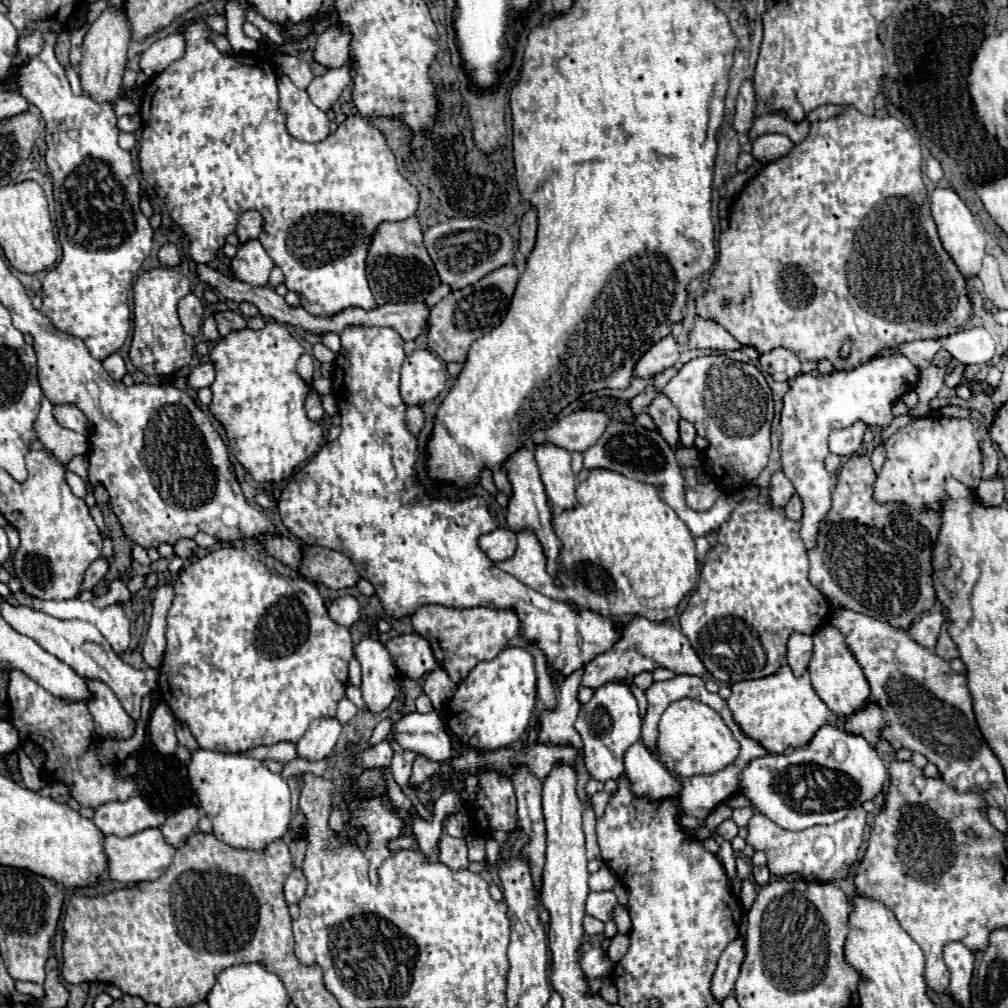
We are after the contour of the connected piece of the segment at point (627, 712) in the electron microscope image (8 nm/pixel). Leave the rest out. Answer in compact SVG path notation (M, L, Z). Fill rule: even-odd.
M609 682L597 688L593 698L581 706L575 730L583 740L583 762L589 774L599 782L619 778L623 774L625 750L641 738L641 718L631 686L627 682Z

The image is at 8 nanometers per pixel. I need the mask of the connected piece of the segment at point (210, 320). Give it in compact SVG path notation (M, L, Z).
M207 316L207 318L203 320L203 328L201 328L201 332L203 332L203 336L205 336L209 342L215 342L215 340L219 338L215 316Z

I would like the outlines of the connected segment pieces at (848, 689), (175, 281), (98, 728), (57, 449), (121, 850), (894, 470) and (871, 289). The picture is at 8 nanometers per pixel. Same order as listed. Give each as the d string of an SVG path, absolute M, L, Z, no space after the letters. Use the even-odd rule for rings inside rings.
M825 624L813 634L813 644L815 646L813 646L813 658L809 666L809 676L811 676L811 684L817 696L827 704L827 708L835 716L845 716L849 712L861 710L865 702L869 700L871 690L863 674L863 668L859 666L853 652L845 644L845 636L835 626Z
M147 270L137 278L133 286L135 330L129 358L143 374L169 376L191 362L195 340L183 332L177 316L177 304L187 294L191 294L191 282L175 270Z
M85 678L89 688L87 708L95 720L95 732L101 740L107 738L131 738L135 732L133 720L129 720L129 714L121 708L121 702L117 696L113 696L113 690L107 684L101 684L99 680Z
M43 398L39 418L35 420L35 432L43 446L51 450L51 454L61 464L69 464L73 456L85 454L89 450L88 438L57 424L57 420L53 418L53 404L47 398Z
M147 828L127 838L105 836L105 856L107 856L107 872L113 880L121 884L135 884L143 880L157 880L165 868L171 864L175 848L165 844L159 828Z
M915 418L911 424L899 428L885 442L887 458L873 484L873 498L881 504L885 502L905 502L913 508L933 508L939 510L945 498L943 480L953 476L971 488L981 482L983 454L979 442L973 434L973 424L969 420L957 418Z
M849 104L841 108L843 110L837 116L825 122L813 122L809 136L803 142L795 144L789 154L765 164L735 196L729 208L729 228L719 236L719 256L709 276L707 292L703 296L697 296L695 304L697 304L697 314L701 318L719 322L737 342L745 346L753 346L759 352L769 352L781 346L795 352L799 360L827 358L835 366L835 370L853 370L859 364L877 356L879 352L891 350L897 344L923 340L923 338L937 340L937 338L949 336L971 322L973 310L971 310L971 298L967 292L967 280L961 276L953 258L945 252L929 210L925 184L921 180L921 146L917 138L897 118L865 116ZM847 338L853 340L853 348L849 358L841 358L839 352Z

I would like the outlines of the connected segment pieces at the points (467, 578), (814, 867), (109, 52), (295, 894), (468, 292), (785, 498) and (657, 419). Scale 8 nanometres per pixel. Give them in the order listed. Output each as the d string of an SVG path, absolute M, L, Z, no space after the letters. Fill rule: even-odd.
M347 326L341 332L341 352L333 362L331 374L333 396L341 416L341 434L335 442L327 442L285 486L281 494L283 500L279 498L277 502L283 524L309 546L323 546L349 556L359 576L373 584L377 598L391 618L413 616L415 610L425 604L441 604L459 610L481 606L515 610L521 622L521 636L543 652L551 672L561 672L561 678L567 678L595 656L611 650L621 638L625 622L595 610L583 610L575 604L547 598L521 584L497 568L477 544L479 536L497 528L497 520L491 516L483 498L467 496L463 500L449 500L435 496L433 490L427 494L425 488L415 482L413 466L417 458L417 438L405 426L405 404L399 396L403 360L403 340L393 328Z
M863 808L853 810L853 814L847 814L843 820L831 824L831 826L813 826L801 832L789 832L783 828L777 828L769 818L761 816L759 812L753 814L749 820L749 834L747 844L755 850L765 852L767 856L767 868L775 876L787 876L787 874L801 874L807 878L817 880L835 880L845 878L851 870L851 866L857 862L861 840L863 840L863 828L865 828L867 812Z
M109 6L103 10L103 14L91 24L83 40L83 58L81 58L81 86L87 96L91 96L97 102L113 100L121 92L121 78L125 72L127 62L127 48L131 40L131 26L125 16L125 6Z
M295 868L291 874L289 874L289 878L287 878L287 882L285 882L285 898L287 898L287 904L297 904L303 896L305 896L305 886L307 886L307 880L305 880L305 876L303 876L303 870L301 868Z
M507 264L505 268L497 268L489 276L481 278L479 282L465 286L463 290L451 292L441 302L437 302L429 318L429 350L435 352L443 362L463 364L471 342L485 336L487 332L491 332L501 324L503 316L509 310L517 286L517 278L519 278L517 268L513 264ZM461 312L467 318L465 324L461 324Z
M779 470L771 476L771 484L769 484L769 496L775 508L781 508L789 502L789 498L795 494L795 488L791 484L791 480Z
M659 392L653 402L649 404L649 416L653 418L657 430L661 432L661 436L669 442L671 448L675 448L679 444L679 436L677 436L677 422L679 422L679 412L677 408L673 406L673 402L663 394Z

